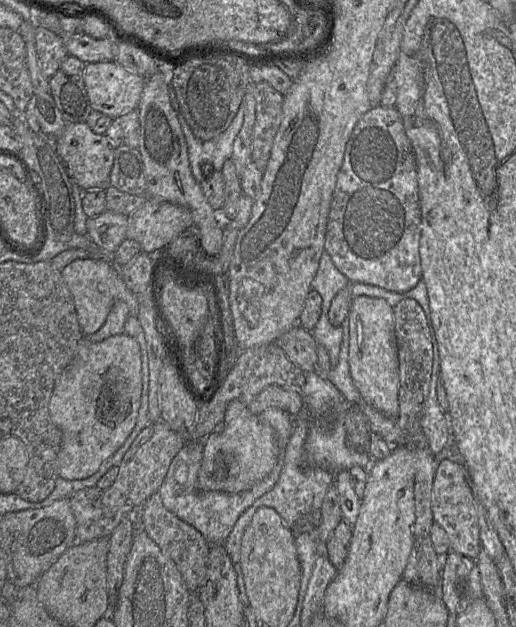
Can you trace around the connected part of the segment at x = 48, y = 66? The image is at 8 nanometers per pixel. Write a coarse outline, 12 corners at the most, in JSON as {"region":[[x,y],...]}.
{"region":[[37,25],[35,47],[51,78],[68,55],[63,39]]}

